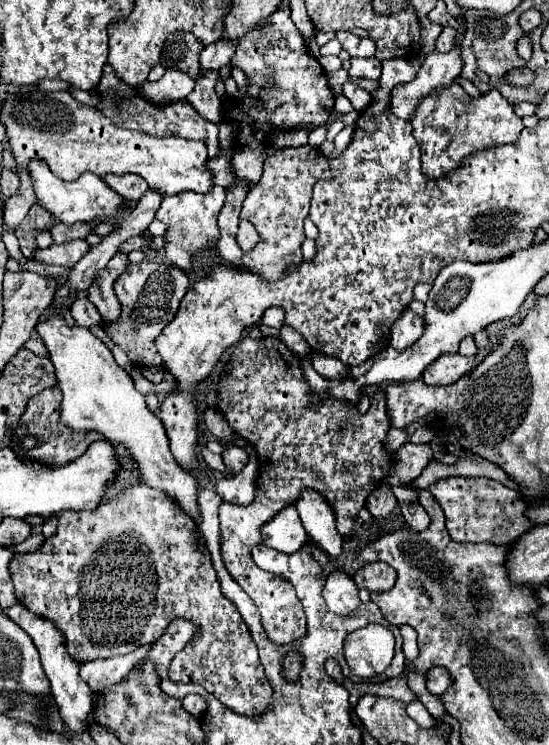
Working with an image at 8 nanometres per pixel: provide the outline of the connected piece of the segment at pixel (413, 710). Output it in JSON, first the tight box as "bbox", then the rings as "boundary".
{"bbox":[408,700,436,728],"boundary":[[[420,700],[408,704],[408,714],[422,726],[422,728],[436,728],[436,720],[432,718],[432,714],[424,708],[424,704]]]}

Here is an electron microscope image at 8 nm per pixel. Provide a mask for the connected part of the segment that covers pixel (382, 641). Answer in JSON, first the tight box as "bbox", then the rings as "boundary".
{"bbox":[344,624,394,676],"boundary":[[[368,624],[346,637],[344,655],[356,676],[380,676],[392,662],[394,636],[382,624]]]}

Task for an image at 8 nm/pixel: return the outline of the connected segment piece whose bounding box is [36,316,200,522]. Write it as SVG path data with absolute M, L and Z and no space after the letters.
M52 316L46 322L38 324L36 332L42 336L50 352L50 360L56 368L58 386L62 390L62 424L74 430L100 432L108 442L122 444L136 464L140 482L168 492L180 504L180 508L184 508L186 514L200 522L200 514L196 508L196 480L182 468L178 468L178 463L168 450L164 424L148 408L146 398L136 390L132 376L116 364L108 346L88 328L68 326L60 316Z

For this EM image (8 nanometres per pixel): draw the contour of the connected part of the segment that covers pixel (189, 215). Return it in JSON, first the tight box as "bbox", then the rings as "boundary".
{"bbox":[156,186,226,270],"boundary":[[[216,186],[210,194],[196,194],[196,192],[180,192],[174,196],[166,196],[156,212],[156,218],[166,224],[166,256],[172,266],[180,270],[190,270],[194,256],[202,256],[206,260],[218,260],[220,252],[216,248],[220,228],[218,228],[218,212],[226,200],[226,190]]]}

